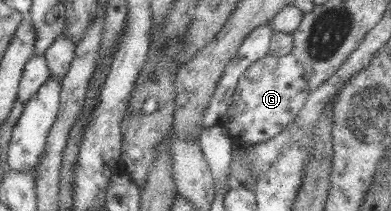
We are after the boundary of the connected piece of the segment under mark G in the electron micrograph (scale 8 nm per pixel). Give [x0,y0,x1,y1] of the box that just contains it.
[221,53,309,145]

